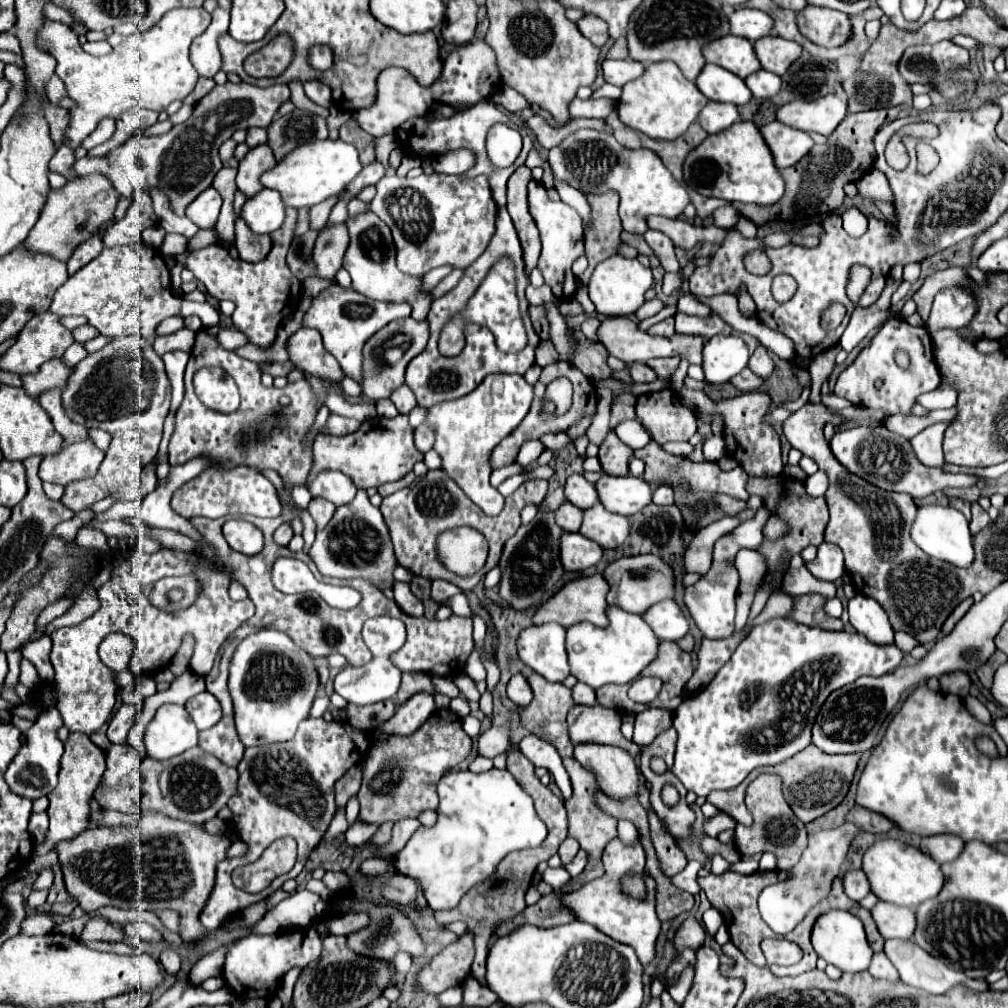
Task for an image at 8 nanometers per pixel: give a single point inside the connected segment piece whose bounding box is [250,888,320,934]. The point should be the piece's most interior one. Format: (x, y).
(297, 911)

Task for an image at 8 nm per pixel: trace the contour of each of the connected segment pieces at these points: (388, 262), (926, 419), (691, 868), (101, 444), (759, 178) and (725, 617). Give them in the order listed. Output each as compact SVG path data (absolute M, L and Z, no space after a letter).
M366 212L356 218L350 218L350 246L344 256L344 268L350 272L352 288L368 298L386 300L386 302L408 302L412 307L411 317L414 320L426 320L426 314L432 304L432 294L422 290L422 278L410 278L402 274L396 266L396 248L390 236L390 228L374 214Z
M932 410L928 412L926 416L914 416L914 414L896 414L892 418L888 418L884 424L900 434L900 436L906 436L906 438L912 438L916 436L918 432L922 432L924 428L936 424L936 422L942 422L942 420L948 420L948 410Z
M690 861L685 869L671 878L672 883L681 890L696 895L701 891L697 883L698 871L702 865L697 861Z
M90 428L90 440L100 448L100 450L108 450L108 444L110 444L110 434L104 432L104 430L98 430L98 428Z
M736 122L734 126L710 134L684 160L684 182L702 196L722 198L728 202L746 202L758 206L772 206L784 194L784 180L774 166L772 154L752 122Z
M714 558L714 564L706 576L702 576L694 586L684 590L684 604L690 610L692 620L706 638L728 638L734 632L734 600L738 590L738 572L732 568L730 558Z

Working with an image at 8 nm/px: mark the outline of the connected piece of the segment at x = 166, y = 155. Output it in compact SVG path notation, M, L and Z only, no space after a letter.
M226 82L224 86L214 86L196 106L194 114L184 122L174 126L170 132L162 136L150 136L150 138L130 138L126 144L116 148L112 156L118 164L124 160L142 160L144 170L148 174L148 184L154 184L162 188L172 204L172 210L178 216L184 216L186 206L206 188L212 186L214 176L222 168L222 160L218 156L218 148L228 140L236 130L240 128L252 128L252 126L268 126L280 104L290 100L290 88L288 86L270 86L270 88L258 88L250 86L246 82L232 84Z

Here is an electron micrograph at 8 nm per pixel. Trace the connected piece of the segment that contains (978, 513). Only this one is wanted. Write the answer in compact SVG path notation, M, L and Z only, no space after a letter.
M972 502L972 520L970 520L970 530L972 534L976 534L980 528L988 526L990 524L990 516L986 510L980 508L978 502Z

